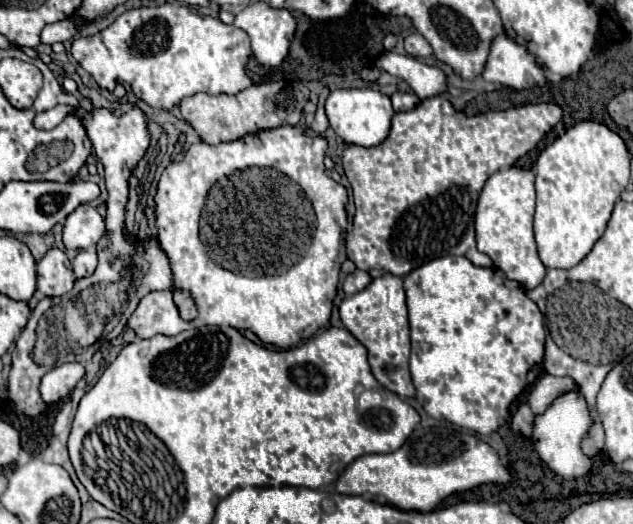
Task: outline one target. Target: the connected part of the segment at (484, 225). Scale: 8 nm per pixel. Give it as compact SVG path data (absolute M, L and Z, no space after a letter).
M509 168L495 172L483 186L475 210L477 248L501 268L507 278L519 282L525 290L533 290L545 278L545 266L537 256L533 238L533 212L535 212L535 176L531 170Z

